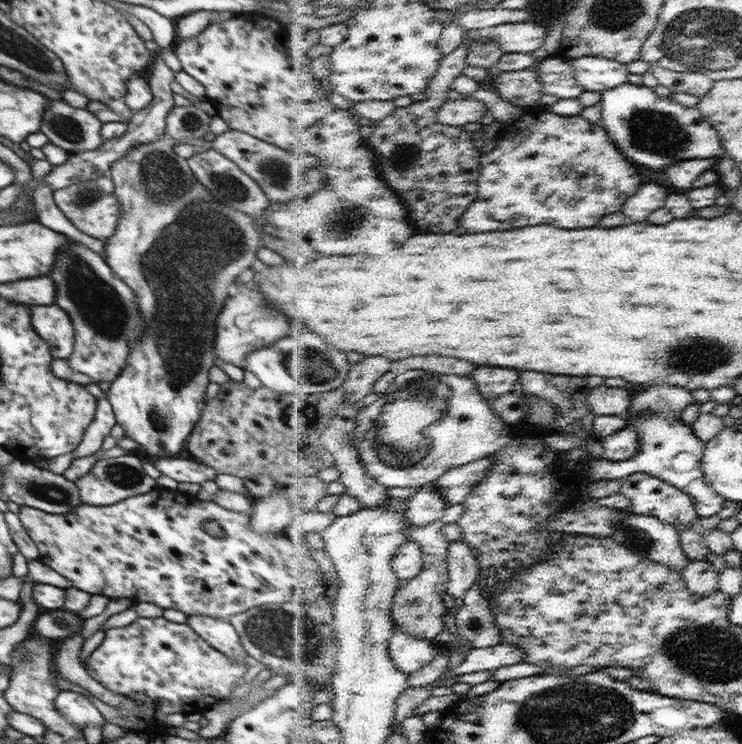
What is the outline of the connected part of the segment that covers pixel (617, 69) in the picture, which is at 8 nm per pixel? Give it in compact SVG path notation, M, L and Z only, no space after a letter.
M604 56L574 59L576 77L586 90L603 93L608 89L630 83L630 70L626 63Z

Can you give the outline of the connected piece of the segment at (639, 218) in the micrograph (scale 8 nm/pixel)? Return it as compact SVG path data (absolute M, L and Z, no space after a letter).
M658 182L645 183L635 196L631 196L624 212L628 218L634 218L636 222L644 222L652 212L666 206L664 202L668 194L670 190Z

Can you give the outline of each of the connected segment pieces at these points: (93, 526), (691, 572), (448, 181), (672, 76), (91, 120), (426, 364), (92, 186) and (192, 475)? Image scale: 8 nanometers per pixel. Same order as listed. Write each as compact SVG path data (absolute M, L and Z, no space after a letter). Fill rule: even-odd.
M165 487L154 488L146 494L130 496L130 498L125 498L123 501L110 506L93 506L90 508L89 505L82 503L76 509L72 509L69 513L64 514L50 514L40 509L21 506L17 515L20 518L20 522L22 522L22 526L24 526L24 530L26 530L28 536L30 536L38 547L38 559L50 566L52 570L56 570L64 578L68 578L77 589L89 592L91 595L102 594L102 596L107 596L109 599L130 598L133 602L150 602L150 604L160 606L163 610L168 608L180 610L180 612L187 614L188 617L190 615L208 615L217 619L228 620L232 615L240 614L260 605L296 603L298 601L304 603L306 597L309 595L309 591L324 578L322 574L328 567L315 536L306 536L303 532L298 533L295 531L273 536L258 534L250 528L250 513L228 510L223 506L218 506L215 502L202 500L202 496L185 495L178 490ZM208 520L218 522L220 528L224 530L224 536L218 538L212 537L204 529L204 522L208 522Z
M690 559L683 575L688 586L698 595L712 595L720 587L721 572L708 559Z
M466 37L456 52L444 58L428 93L415 98L410 106L400 107L387 119L377 122L376 132L369 139L388 182L404 200L412 200L408 202L412 216L426 232L454 232L468 208L478 200L482 149L478 150L474 136L462 126L452 126L438 120L438 111L448 102L448 94L454 88L456 79L471 65L468 56L474 42L474 38Z
M651 65L650 70L658 78L660 84L668 86L676 92L686 92L698 97L708 94L715 86L715 80L700 72L676 72L664 66Z
M47 97L46 99L48 99L48 108L42 116L40 131L48 137L49 142L64 148L69 154L79 153L84 150L96 150L104 144L105 140L100 135L103 123L96 117L95 113L87 109L72 107L64 100L52 100Z
M416 356L400 362L400 368L409 370L434 370L444 374L470 374L476 370L476 364L460 358L448 358L448 356Z
M102 176L100 179L89 182L72 184L67 188L55 190L53 200L56 207L84 234L92 238L105 241L114 235L117 229L119 217L119 203L113 194L114 186L110 176Z
M157 457L156 461L150 459L153 465L160 470L162 476L168 476L176 482L193 482L202 484L206 480L214 480L217 470L204 463L194 461L192 458Z

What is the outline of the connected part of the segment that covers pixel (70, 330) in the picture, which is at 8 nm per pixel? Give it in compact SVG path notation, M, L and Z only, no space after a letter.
M32 306L30 323L51 347L54 359L68 359L74 350L74 325L68 314L58 306Z

